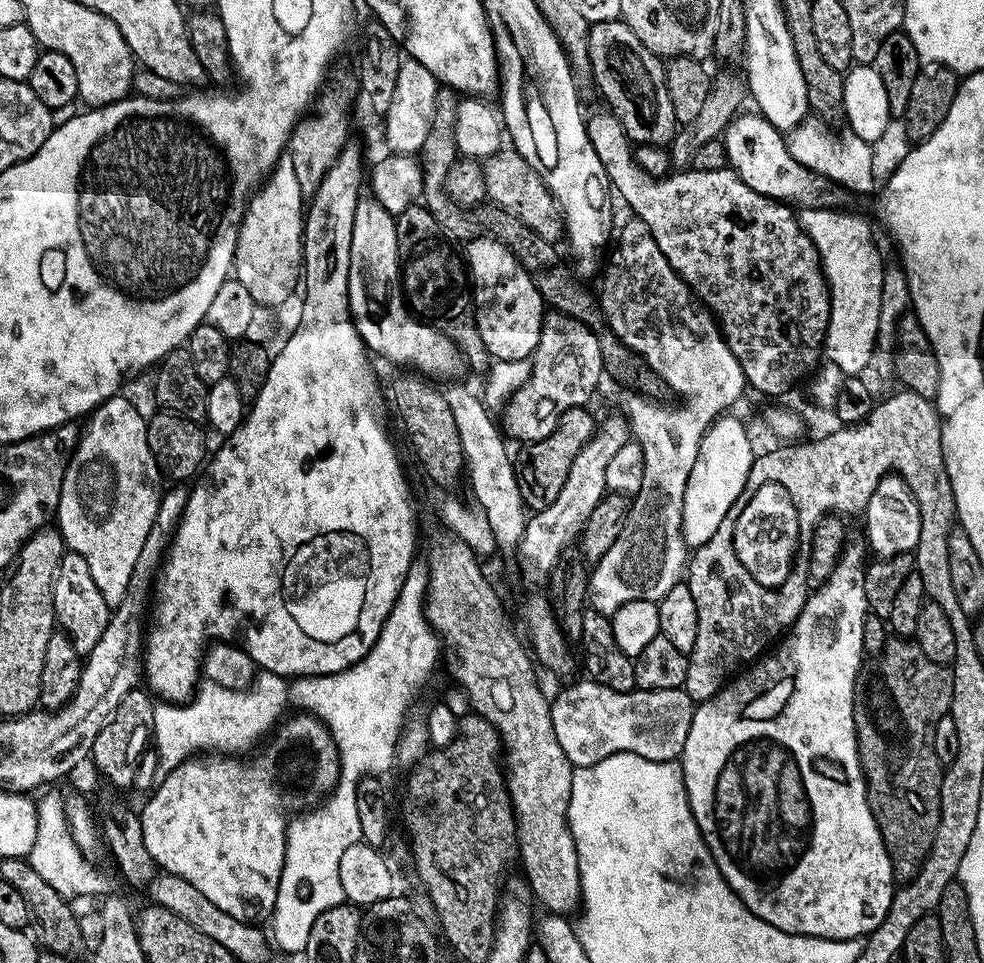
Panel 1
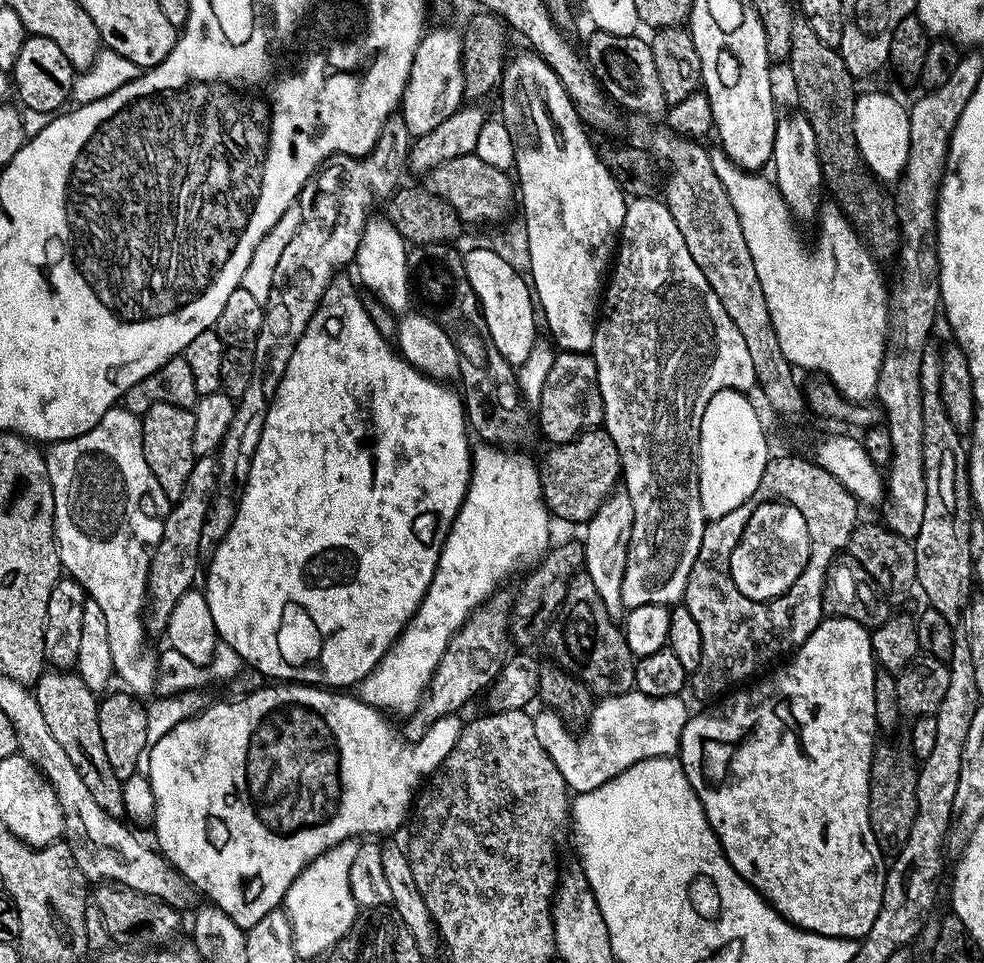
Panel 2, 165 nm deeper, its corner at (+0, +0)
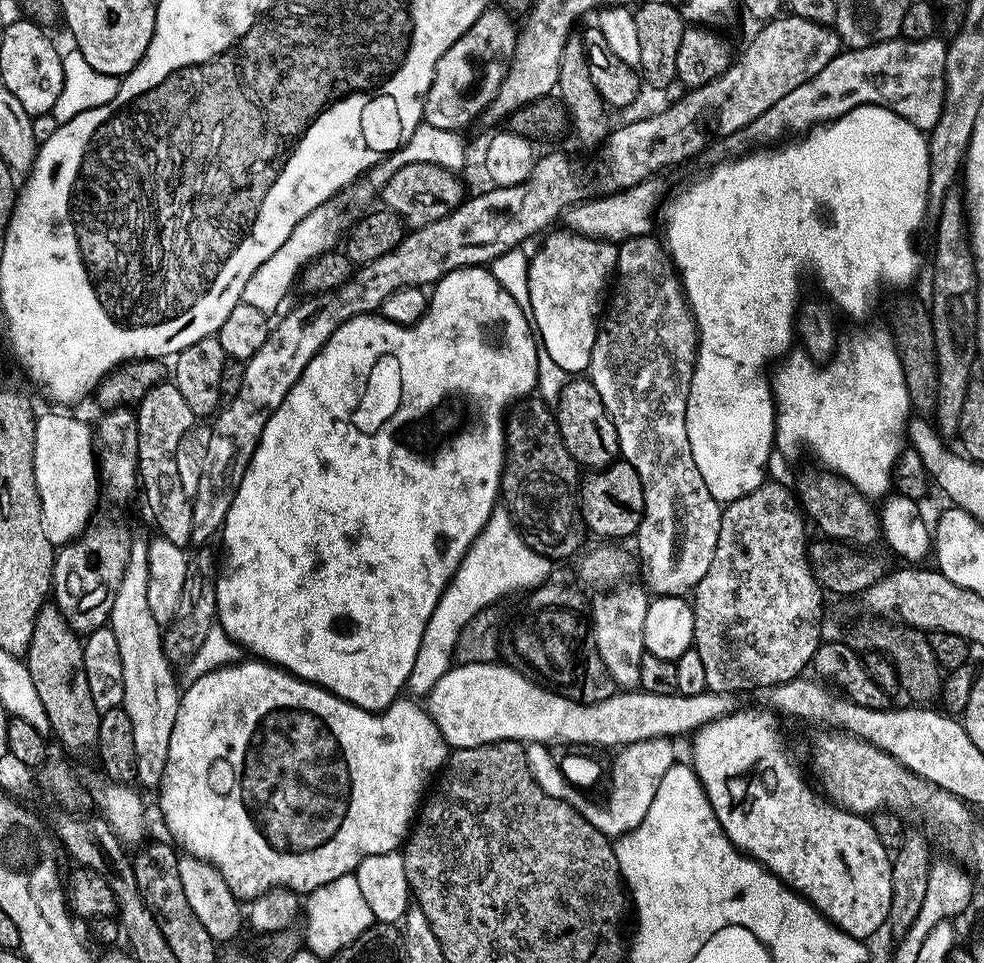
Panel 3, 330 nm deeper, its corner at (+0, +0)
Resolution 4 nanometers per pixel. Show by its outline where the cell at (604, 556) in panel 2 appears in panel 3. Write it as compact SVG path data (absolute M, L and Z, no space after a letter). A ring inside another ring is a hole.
M625 583L619 590L612 590L601 595L604 596L601 600L593 602L590 627L598 654L602 662L606 662L606 670L610 670L617 686L624 690L632 690L640 683L640 663L646 654L644 623L650 596L643 587L640 589L636 584L627 584Z

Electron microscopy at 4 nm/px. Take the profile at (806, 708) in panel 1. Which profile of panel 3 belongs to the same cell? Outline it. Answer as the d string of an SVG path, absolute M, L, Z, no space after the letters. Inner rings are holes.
M741 707L696 729L691 737L690 757L696 777L706 790L722 830L736 849L757 860L792 891L809 900L835 928L841 928L855 940L867 941L868 936L883 929L888 922L892 873L889 849L878 842L871 819L836 807L800 777L795 762L784 753L783 738L776 733L777 713L755 707Z

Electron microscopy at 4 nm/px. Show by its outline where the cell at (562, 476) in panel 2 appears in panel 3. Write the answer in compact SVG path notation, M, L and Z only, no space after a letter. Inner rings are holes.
M617 458L608 468L592 470L580 481L580 519L585 529L589 528L596 536L604 536L605 541L620 542L623 536L635 537L638 526L644 517L644 487L627 460Z

